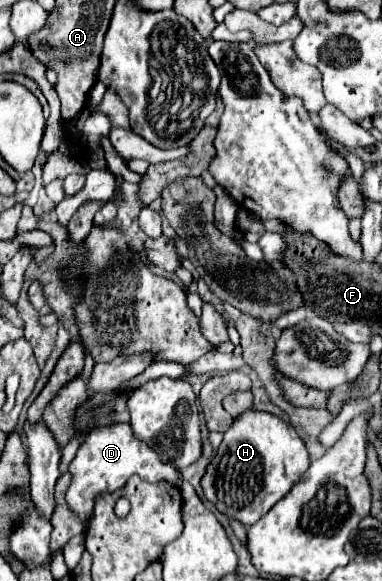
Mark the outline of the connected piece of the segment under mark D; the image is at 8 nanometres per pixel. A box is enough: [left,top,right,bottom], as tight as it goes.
[66,422,180,524]

